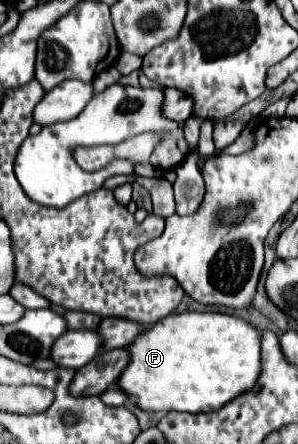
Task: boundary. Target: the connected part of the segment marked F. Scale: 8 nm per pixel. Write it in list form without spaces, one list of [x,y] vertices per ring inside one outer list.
[[[183,312],[169,314],[143,332],[131,346],[131,364],[119,378],[119,388],[137,398],[141,410],[177,410],[177,412],[215,412],[227,402],[253,390],[261,374],[261,332],[243,318],[219,312]]]

